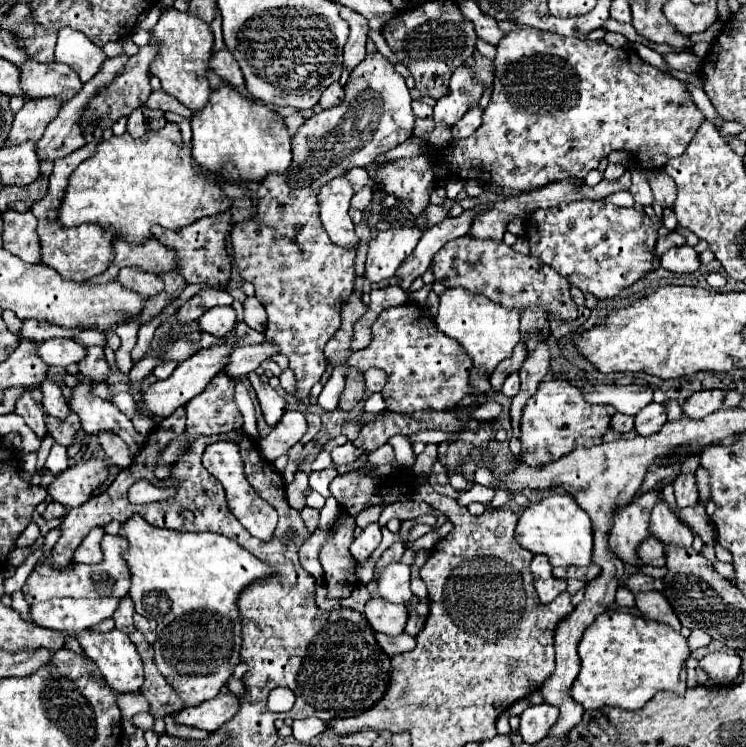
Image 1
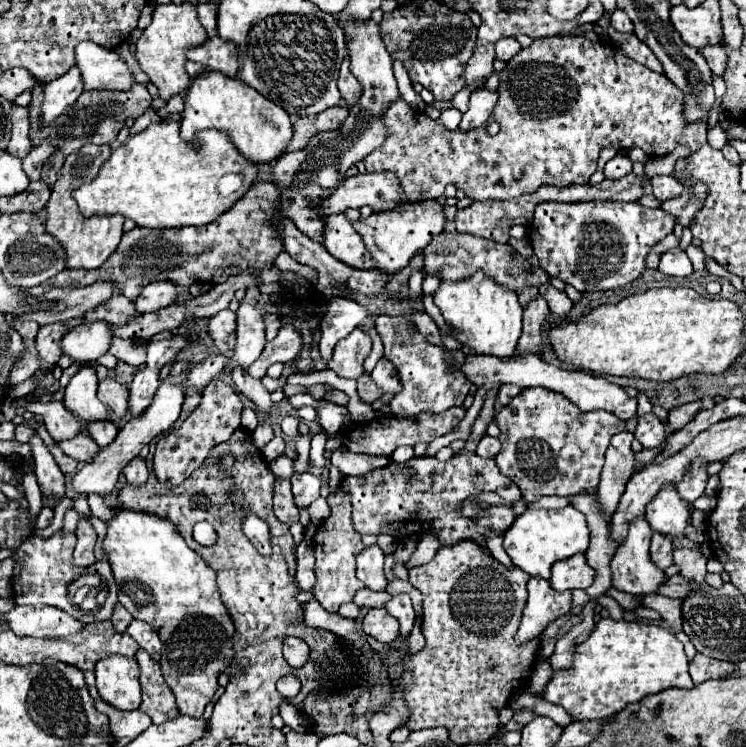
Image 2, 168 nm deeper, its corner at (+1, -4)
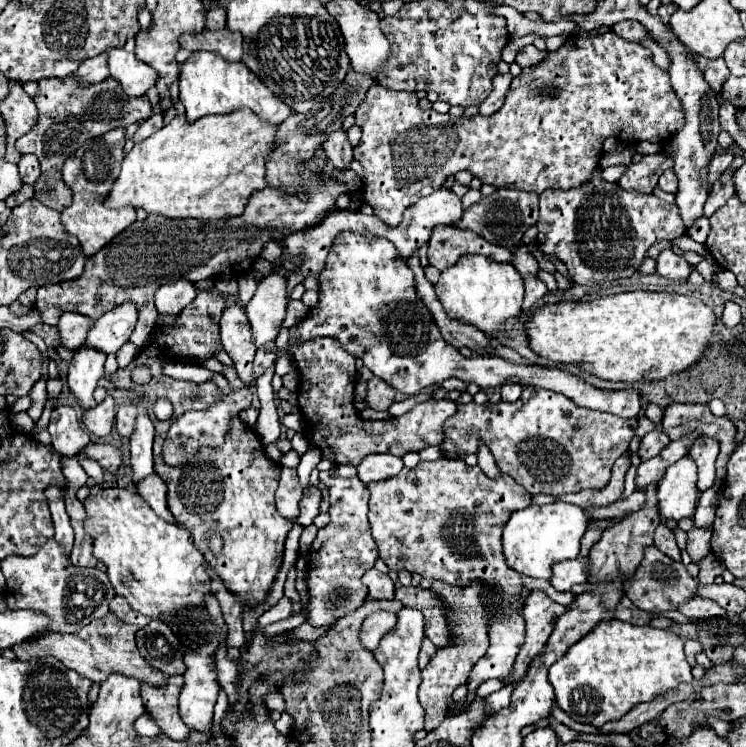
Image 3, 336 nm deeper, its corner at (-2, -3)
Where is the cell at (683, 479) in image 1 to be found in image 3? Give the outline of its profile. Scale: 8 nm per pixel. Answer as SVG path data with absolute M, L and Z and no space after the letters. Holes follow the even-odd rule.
M701 436L701 438L695 440L689 454L699 466L697 488L703 492L703 490L711 488L713 482L715 482L715 460L717 460L717 454L719 454L719 442L717 442L717 438Z

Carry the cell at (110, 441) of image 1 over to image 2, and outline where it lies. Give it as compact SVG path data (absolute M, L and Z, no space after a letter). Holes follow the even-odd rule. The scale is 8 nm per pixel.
M98 421L98 423L88 423L88 433L98 443L98 447L104 449L116 439L118 427L112 421Z

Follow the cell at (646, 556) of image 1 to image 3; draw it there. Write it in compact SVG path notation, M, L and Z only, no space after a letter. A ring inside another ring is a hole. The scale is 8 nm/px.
M659 524L659 528L655 530L655 546L667 554L669 558L673 558L675 562L681 562L681 552L677 548L677 542L675 542L675 534L665 526L665 524Z

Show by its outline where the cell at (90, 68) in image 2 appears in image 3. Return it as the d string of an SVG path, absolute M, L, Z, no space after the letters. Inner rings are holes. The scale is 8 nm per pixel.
M123 48L109 50L109 70L111 78L121 82L123 92L133 98L145 96L159 78L159 74L151 66L137 60L133 52L127 52Z

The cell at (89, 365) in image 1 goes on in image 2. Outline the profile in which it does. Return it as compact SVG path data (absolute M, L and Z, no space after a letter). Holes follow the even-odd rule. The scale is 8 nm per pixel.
M108 375L98 381L98 399L106 403L116 417L124 417L128 409L128 385L122 385Z

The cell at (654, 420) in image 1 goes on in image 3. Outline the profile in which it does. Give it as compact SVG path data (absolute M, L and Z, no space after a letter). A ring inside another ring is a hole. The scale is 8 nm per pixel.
M661 428L649 432L649 434L641 440L641 446L639 446L639 456L641 456L641 460L655 458L667 444L669 444L669 438L667 438L667 434L665 434Z

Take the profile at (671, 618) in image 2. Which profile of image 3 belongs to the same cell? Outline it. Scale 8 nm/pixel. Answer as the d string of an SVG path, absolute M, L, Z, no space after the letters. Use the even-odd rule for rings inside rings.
M699 596L689 600L689 602L685 602L685 604L681 604L679 612L687 614L691 618L715 618L715 616L723 616L725 614L725 610L717 602L713 602L709 598L699 598Z

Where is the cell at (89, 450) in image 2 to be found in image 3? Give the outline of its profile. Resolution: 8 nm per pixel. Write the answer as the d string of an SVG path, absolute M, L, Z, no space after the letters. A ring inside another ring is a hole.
M89 444L87 448L83 448L83 452L97 460L105 470L109 470L111 474L117 474L117 470L121 468L123 464L123 456L119 452L119 448L115 446L109 446L109 444Z

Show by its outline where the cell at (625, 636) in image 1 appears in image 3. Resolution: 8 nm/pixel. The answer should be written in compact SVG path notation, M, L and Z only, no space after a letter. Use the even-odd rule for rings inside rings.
M601 620L551 666L549 682L555 688L555 702L579 724L601 728L607 722L615 722L633 706L651 702L681 682L693 682L683 644L671 630L633 626L621 620Z

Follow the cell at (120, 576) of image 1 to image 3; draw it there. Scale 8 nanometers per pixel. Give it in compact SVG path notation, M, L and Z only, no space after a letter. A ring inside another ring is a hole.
M49 540L35 556L21 558L9 556L1 562L1 572L7 578L5 602L9 610L35 610L51 618L51 626L45 632L75 632L87 626L95 618L103 618L109 612L109 602L115 590L105 572L97 568L77 568L65 558L61 546Z

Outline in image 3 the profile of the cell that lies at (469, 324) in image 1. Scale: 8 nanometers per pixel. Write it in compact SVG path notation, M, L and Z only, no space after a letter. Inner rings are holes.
M463 254L451 268L441 272L435 292L451 318L463 320L487 336L493 336L495 332L501 332L499 328L507 318L519 316L523 302L523 278L509 262L495 262L481 254Z

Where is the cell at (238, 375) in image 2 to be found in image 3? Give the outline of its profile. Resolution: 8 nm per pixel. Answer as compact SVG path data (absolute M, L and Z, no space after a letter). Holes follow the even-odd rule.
M229 304L223 310L223 316L219 320L219 330L221 330L223 350L231 356L239 378L247 386L253 386L255 382L251 368L257 346L253 344L253 332L241 304Z

